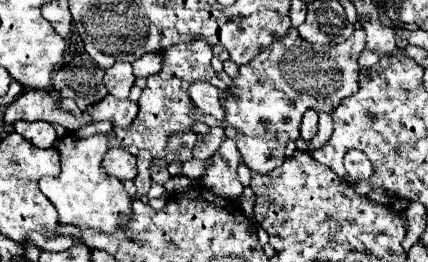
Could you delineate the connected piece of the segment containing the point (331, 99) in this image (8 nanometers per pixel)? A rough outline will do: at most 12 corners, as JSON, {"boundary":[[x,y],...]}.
{"boundary":[[296,28],[240,66],[226,122],[250,170],[284,162],[306,108],[359,89],[364,30]]}

